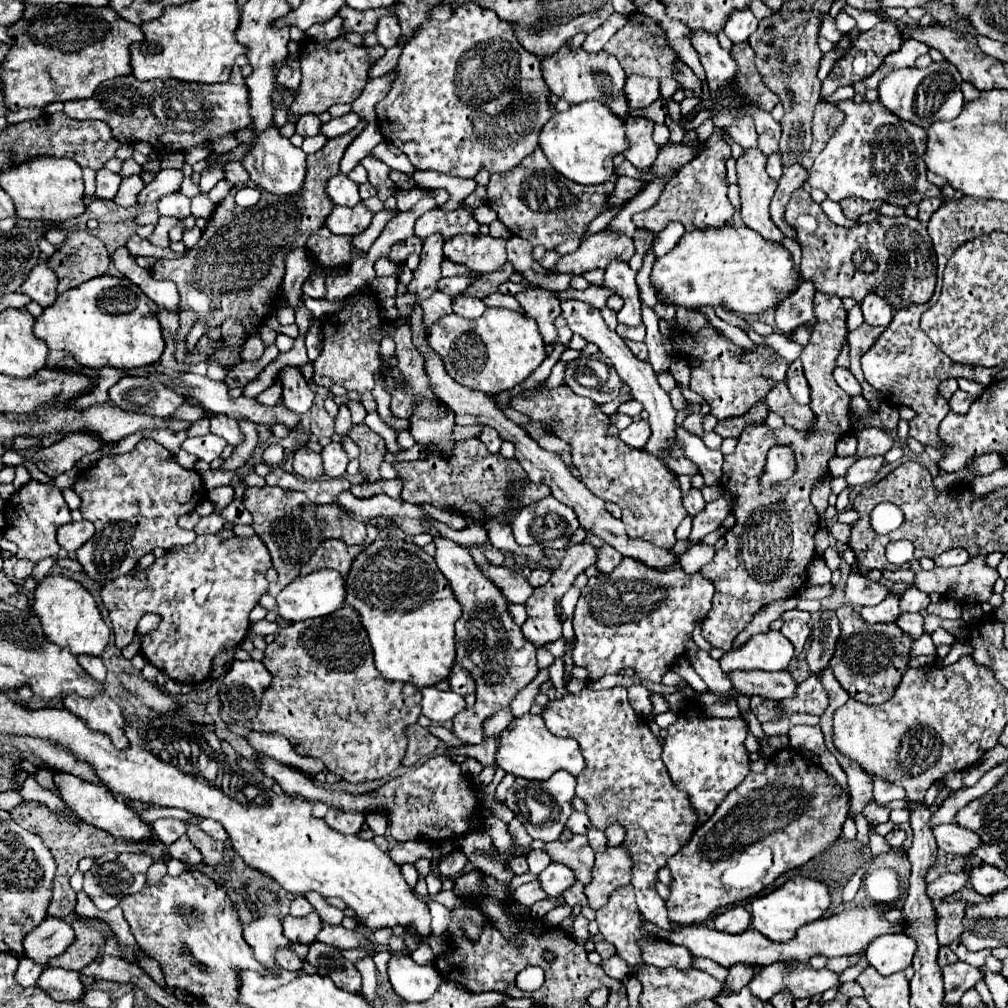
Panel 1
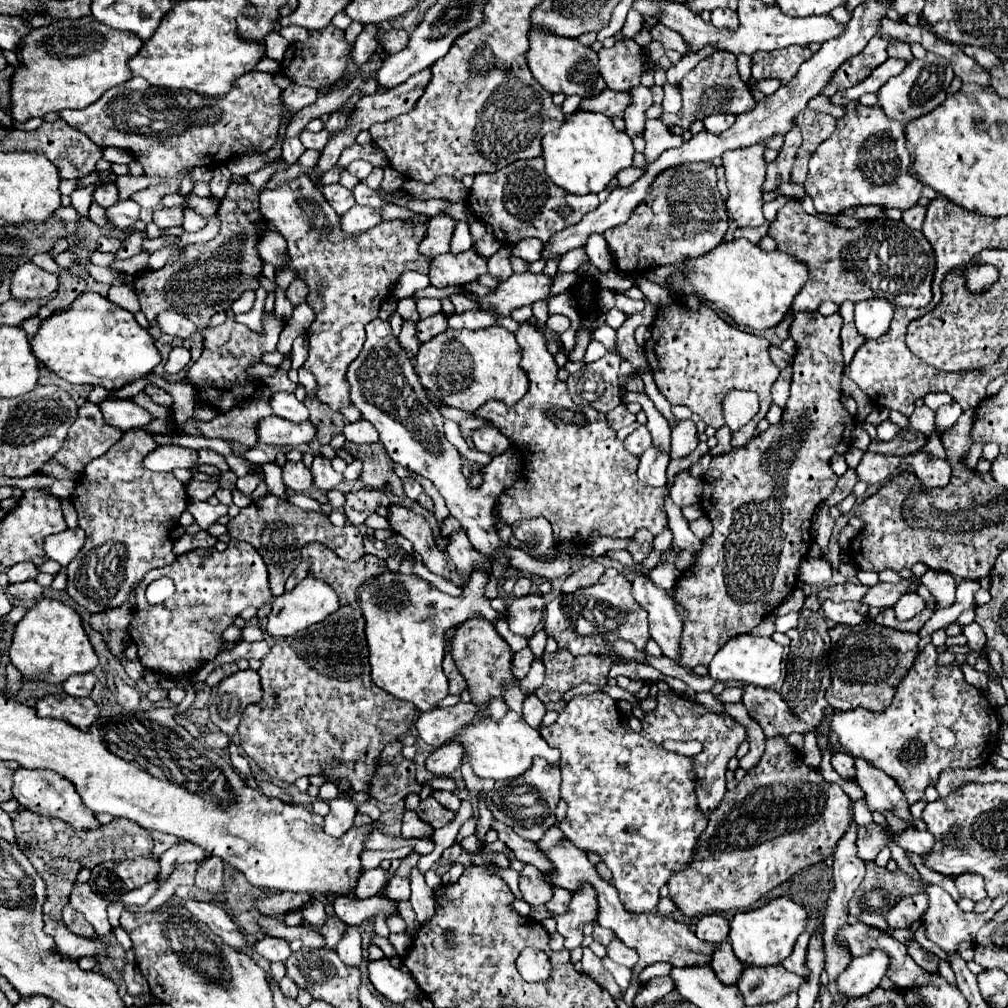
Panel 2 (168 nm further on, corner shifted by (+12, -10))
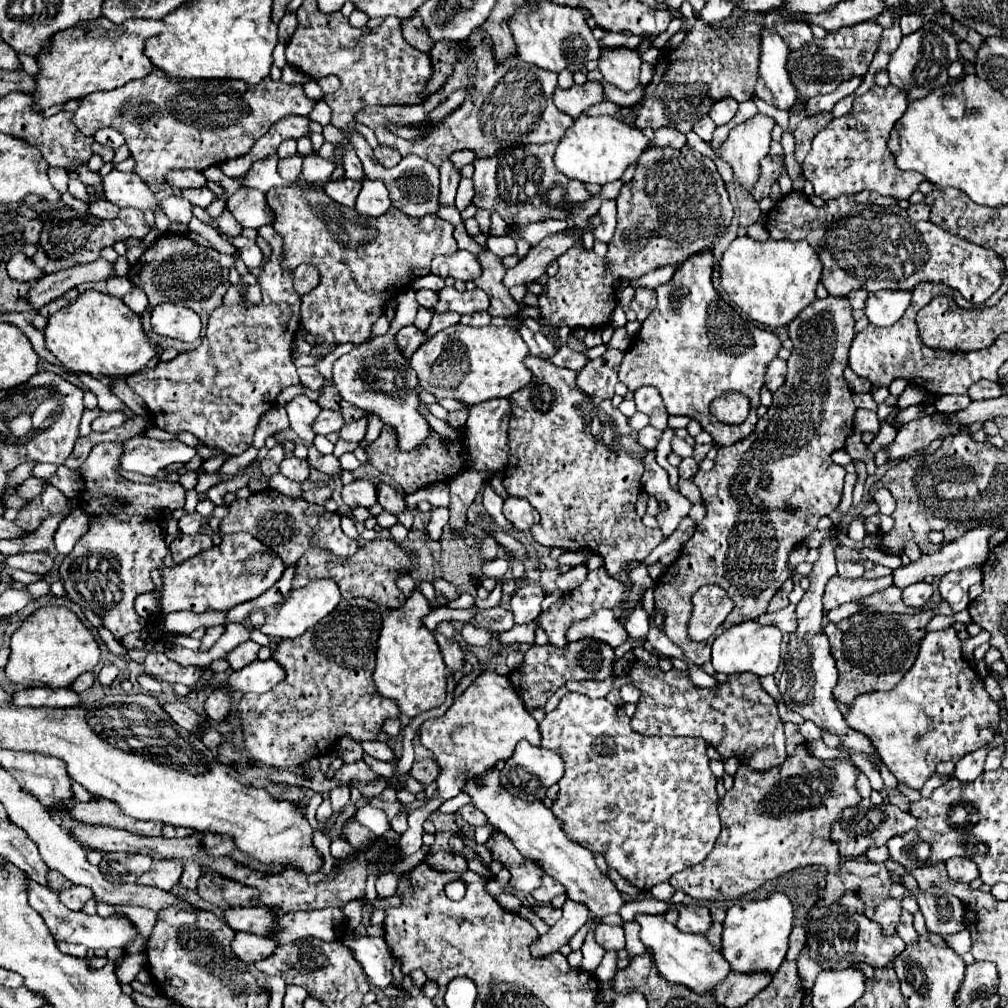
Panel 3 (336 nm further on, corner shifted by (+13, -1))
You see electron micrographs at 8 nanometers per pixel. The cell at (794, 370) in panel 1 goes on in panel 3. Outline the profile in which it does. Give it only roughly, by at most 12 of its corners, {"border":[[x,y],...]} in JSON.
{"border":[[775,357],[767,365],[765,385],[777,391],[785,383],[787,363]]}

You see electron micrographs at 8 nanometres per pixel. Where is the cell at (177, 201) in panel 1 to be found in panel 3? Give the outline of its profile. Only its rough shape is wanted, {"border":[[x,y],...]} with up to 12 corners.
{"border":[[181,197],[161,201],[173,223],[187,225],[193,219],[193,205]]}

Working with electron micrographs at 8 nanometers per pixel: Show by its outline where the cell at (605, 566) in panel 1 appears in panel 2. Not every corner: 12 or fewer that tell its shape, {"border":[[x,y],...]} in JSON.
{"border":[[592,560],[572,572],[562,592],[576,592],[600,580],[604,566]]}

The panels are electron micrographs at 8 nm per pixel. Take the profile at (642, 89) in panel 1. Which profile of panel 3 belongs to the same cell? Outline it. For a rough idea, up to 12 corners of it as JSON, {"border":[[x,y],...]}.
{"border":[[597,81],[557,87],[555,107],[573,119],[605,99]]}

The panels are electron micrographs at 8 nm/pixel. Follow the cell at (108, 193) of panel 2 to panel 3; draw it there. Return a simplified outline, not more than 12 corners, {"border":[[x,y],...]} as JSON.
{"border":[[137,173],[103,177],[105,197],[119,207],[155,213],[161,233],[171,231],[161,203]]}

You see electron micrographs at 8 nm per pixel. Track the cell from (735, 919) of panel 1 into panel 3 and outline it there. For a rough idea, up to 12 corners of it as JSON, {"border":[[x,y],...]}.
{"border":[[703,905],[679,907],[677,929],[705,933],[711,913]]}

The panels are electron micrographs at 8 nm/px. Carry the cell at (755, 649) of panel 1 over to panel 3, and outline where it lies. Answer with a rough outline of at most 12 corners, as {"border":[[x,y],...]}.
{"border":[[757,621],[715,637],[711,663],[725,675],[775,675],[781,631]]}

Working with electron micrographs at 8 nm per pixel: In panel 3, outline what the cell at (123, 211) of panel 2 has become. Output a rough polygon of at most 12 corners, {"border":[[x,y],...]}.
{"border":[[99,197],[89,201],[89,211],[99,219],[115,219],[119,207]]}

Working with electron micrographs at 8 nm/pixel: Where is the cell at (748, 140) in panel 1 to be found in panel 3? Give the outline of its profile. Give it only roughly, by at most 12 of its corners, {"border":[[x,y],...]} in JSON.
{"border":[[725,97],[713,103],[709,117],[725,125],[737,113],[737,101]]}

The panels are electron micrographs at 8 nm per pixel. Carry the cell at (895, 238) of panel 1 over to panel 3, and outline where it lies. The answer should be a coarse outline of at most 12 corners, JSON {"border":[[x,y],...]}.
{"border":[[851,195],[773,205],[771,239],[829,259],[831,295],[945,283],[985,303],[993,249]]}

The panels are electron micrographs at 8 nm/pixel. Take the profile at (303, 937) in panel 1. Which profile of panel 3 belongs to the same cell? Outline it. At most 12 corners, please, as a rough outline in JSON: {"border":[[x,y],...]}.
{"border":[[237,933],[233,955],[245,967],[269,957],[277,943]]}

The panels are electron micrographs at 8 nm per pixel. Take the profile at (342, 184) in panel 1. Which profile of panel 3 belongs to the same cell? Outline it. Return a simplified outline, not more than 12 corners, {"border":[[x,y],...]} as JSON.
{"border":[[329,181],[323,189],[333,201],[355,207],[361,181]]}

